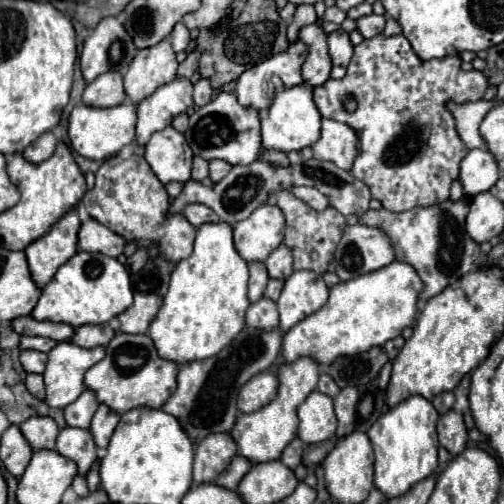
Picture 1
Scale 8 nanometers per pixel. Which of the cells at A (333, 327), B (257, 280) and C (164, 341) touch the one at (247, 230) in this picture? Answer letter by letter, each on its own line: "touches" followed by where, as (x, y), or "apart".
A: apart
B: touches (256, 260)
C: touches (235, 247)

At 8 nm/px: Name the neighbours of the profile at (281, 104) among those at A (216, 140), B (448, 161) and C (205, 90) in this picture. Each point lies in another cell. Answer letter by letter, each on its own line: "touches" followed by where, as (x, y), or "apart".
A: touches (260, 131)
B: touches (315, 105)
C: apart

